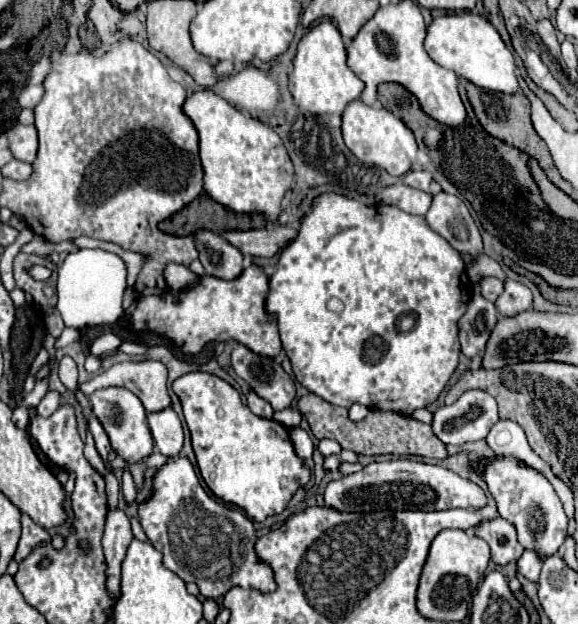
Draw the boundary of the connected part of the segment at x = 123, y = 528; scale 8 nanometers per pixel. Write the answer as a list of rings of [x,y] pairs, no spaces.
[[[111,508],[103,532],[103,550],[107,560],[107,590],[117,600],[119,598],[119,570],[121,560],[125,558],[127,546],[133,540],[131,524],[127,514],[121,508]]]

